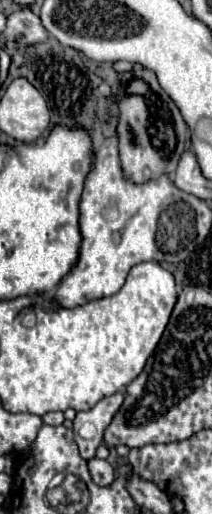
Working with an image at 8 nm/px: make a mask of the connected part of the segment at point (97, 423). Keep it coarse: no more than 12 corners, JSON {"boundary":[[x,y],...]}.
{"boundary":[[124,394],[102,398],[76,414],[72,430],[80,456],[94,458]]}

